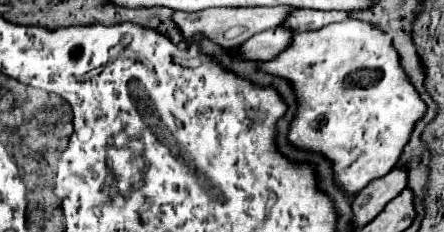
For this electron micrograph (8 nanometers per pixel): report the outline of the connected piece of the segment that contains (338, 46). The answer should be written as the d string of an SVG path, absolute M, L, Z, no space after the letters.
M347 19L317 31L297 33L277 57L259 63L257 69L289 81L297 97L297 111L289 125L287 141L295 149L321 153L333 167L337 187L347 197L359 195L373 179L387 175L395 167L405 143L409 141L415 121L425 113L425 105L405 77L391 41L375 25L363 21Z

